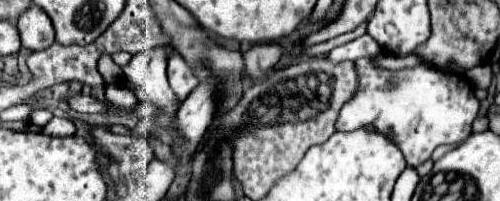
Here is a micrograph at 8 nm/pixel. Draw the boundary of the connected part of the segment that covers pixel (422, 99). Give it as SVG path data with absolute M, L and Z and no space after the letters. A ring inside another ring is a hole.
M369 59L355 61L355 65L361 73L361 89L343 105L337 119L337 131L375 125L377 131L395 139L407 165L413 167L425 163L437 145L461 143L471 135L471 123L477 117L479 101L465 75L441 71L429 65L397 73L381 73L381 69L373 69L373 65L369 65ZM393 79L397 81L397 87L389 87L389 81Z

